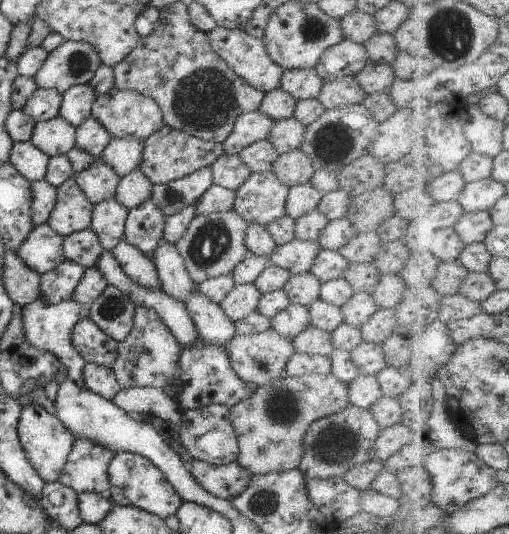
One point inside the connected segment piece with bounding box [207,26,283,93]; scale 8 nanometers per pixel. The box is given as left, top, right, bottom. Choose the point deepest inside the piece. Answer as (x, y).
(247, 56)

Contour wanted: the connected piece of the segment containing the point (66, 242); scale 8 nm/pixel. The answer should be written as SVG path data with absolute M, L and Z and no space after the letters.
M92 229L75 232L74 234L64 237L64 240L62 240L64 258L83 266L85 269L94 267L96 258L98 258L103 251Z

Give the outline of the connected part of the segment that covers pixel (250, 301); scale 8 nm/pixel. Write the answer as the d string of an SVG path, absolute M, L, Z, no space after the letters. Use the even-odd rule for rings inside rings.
M254 283L235 285L219 305L224 314L235 323L255 313L260 298L260 291Z

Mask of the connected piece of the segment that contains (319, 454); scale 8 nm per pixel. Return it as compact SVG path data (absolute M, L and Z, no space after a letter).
M348 405L342 412L312 422L302 437L302 464L300 470L305 476L328 480L343 478L344 474L358 464L374 459L374 442L381 432L369 409Z

